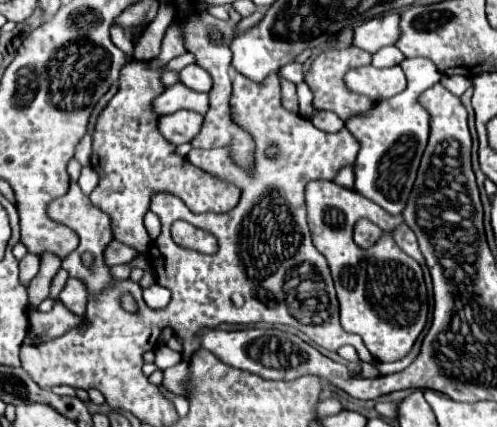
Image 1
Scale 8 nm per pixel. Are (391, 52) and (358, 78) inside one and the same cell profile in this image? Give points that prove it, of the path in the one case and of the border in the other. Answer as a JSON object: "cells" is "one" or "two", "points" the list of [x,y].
{"cells":"two","points":[[371,64],[378,68],[387,68],[394,67],[395,65],[400,65]]}

